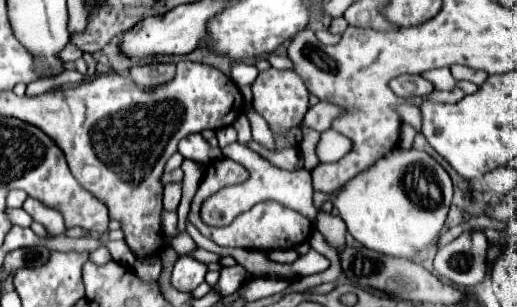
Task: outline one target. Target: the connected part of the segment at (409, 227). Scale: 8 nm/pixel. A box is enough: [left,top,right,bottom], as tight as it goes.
[330,148,452,260]

